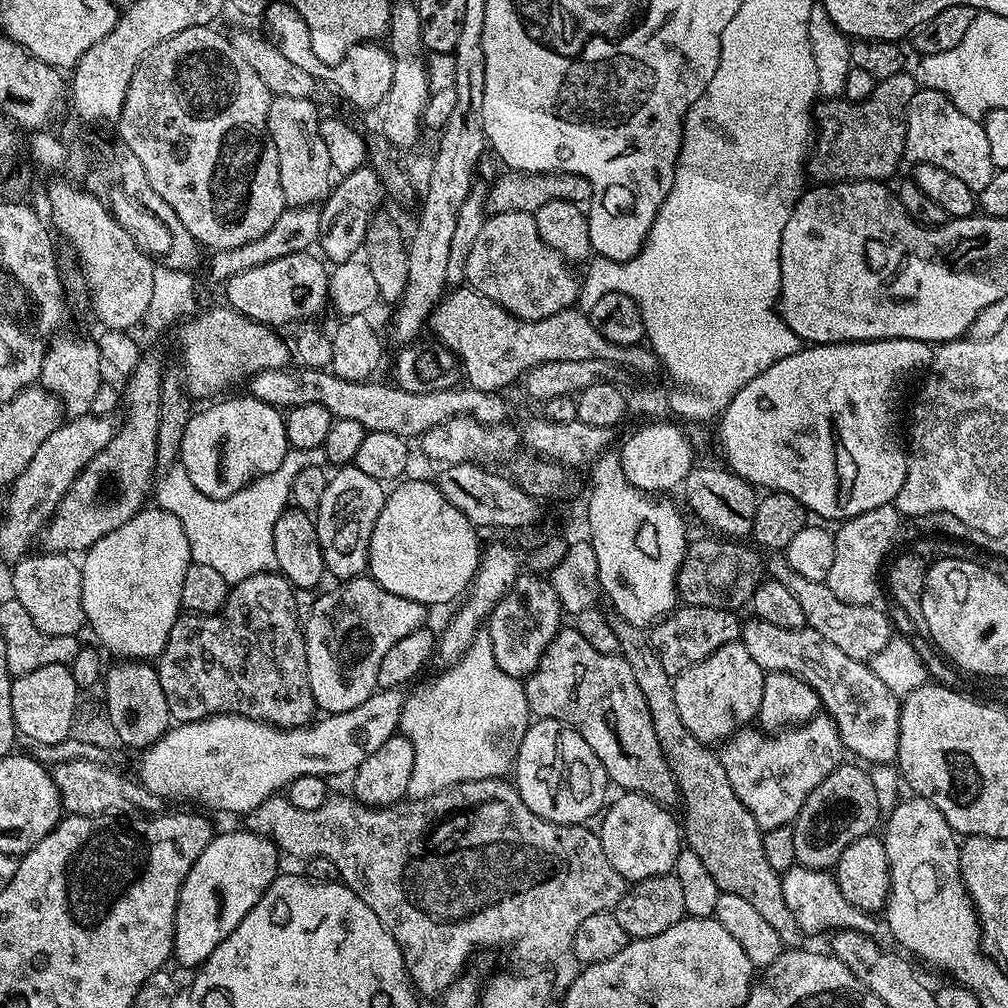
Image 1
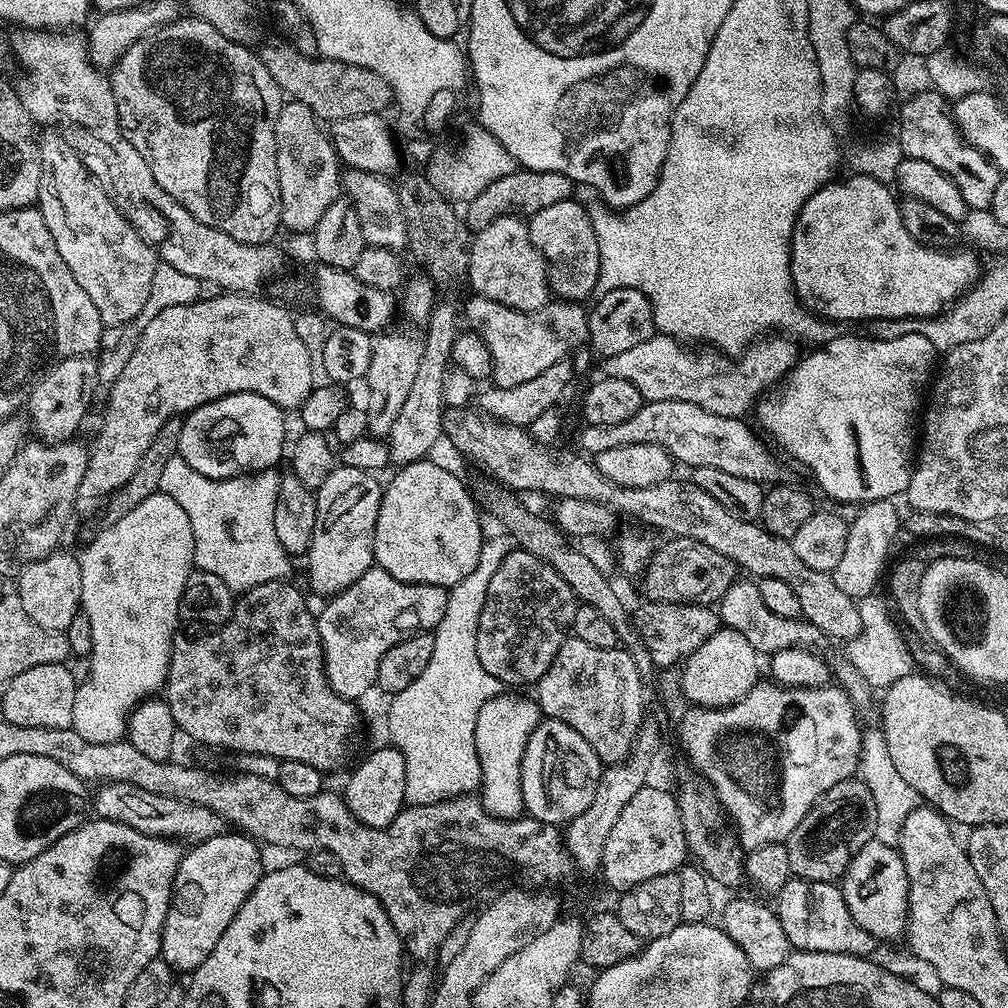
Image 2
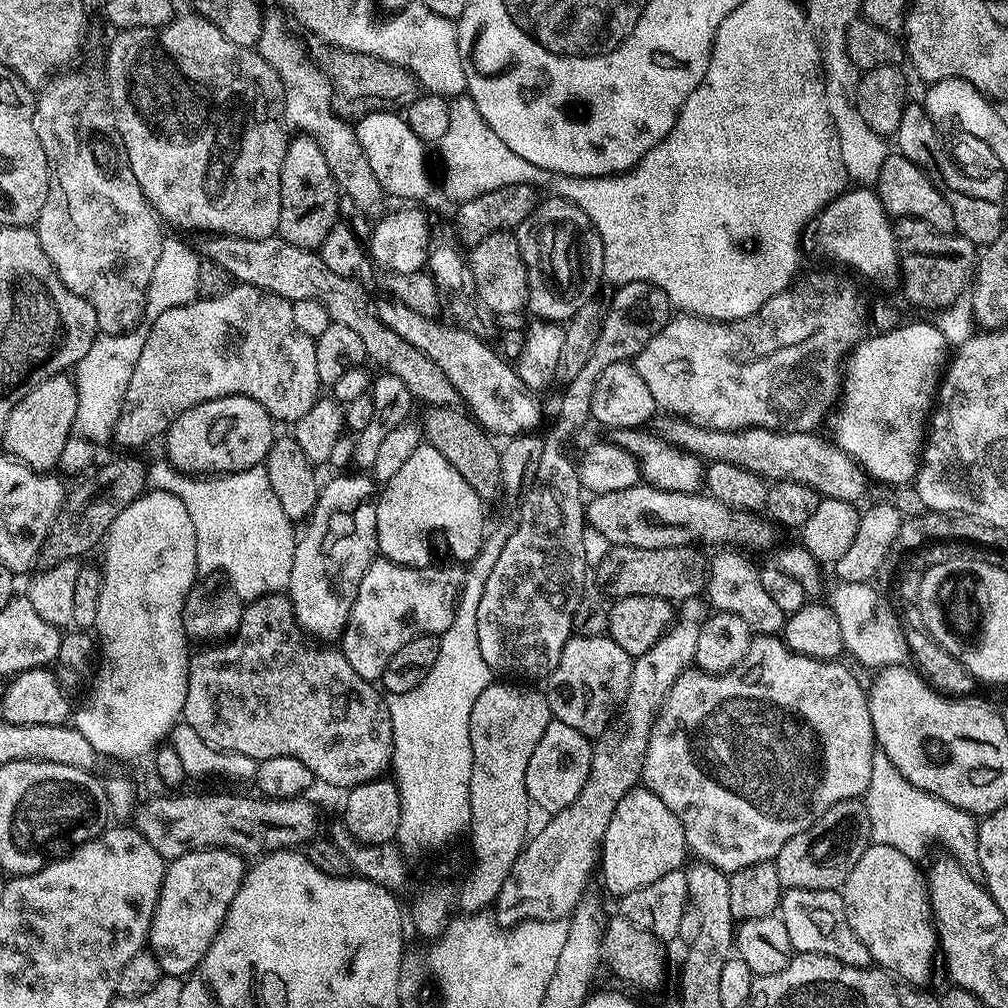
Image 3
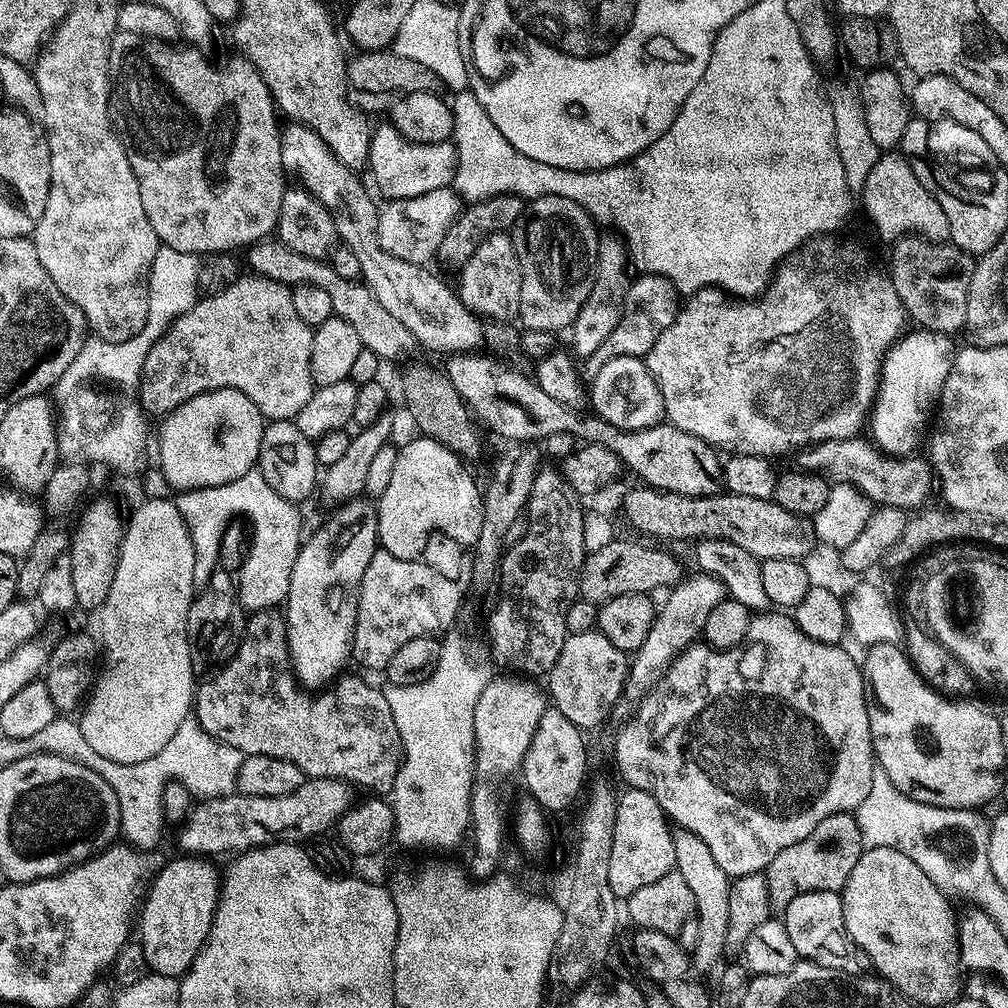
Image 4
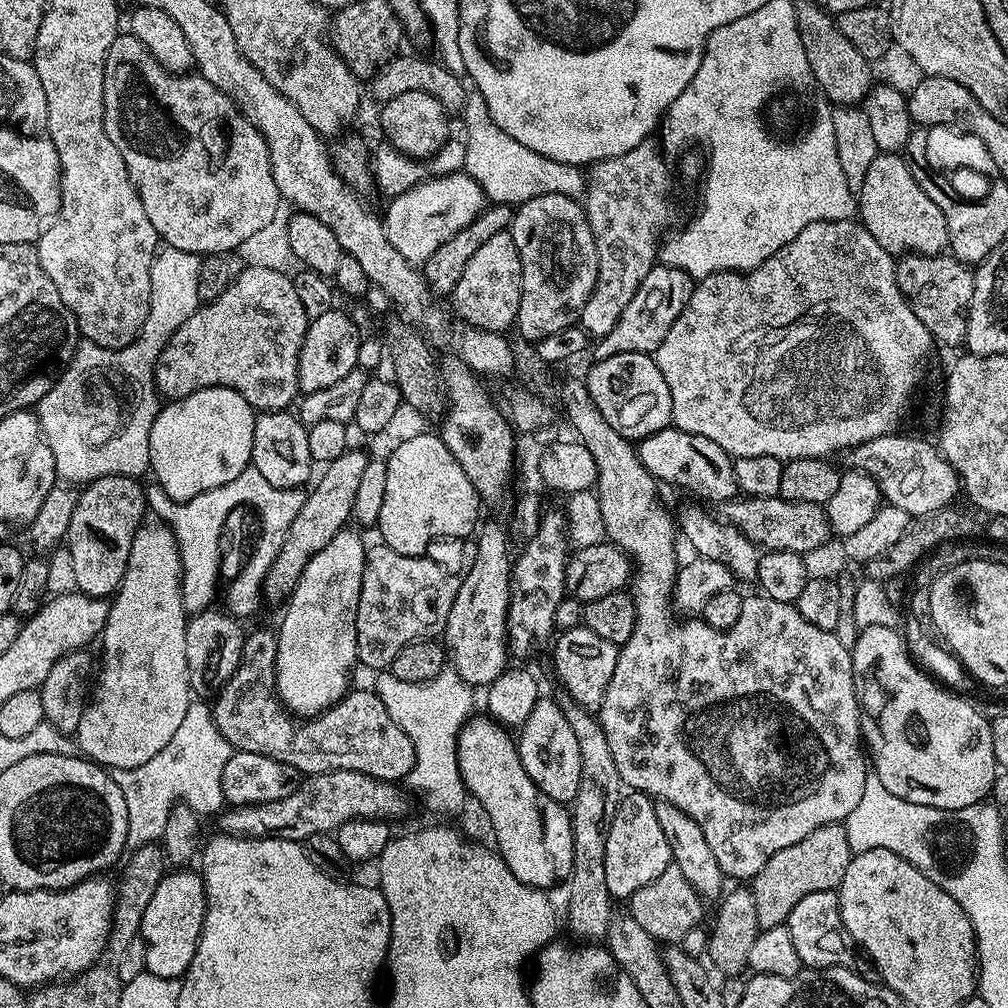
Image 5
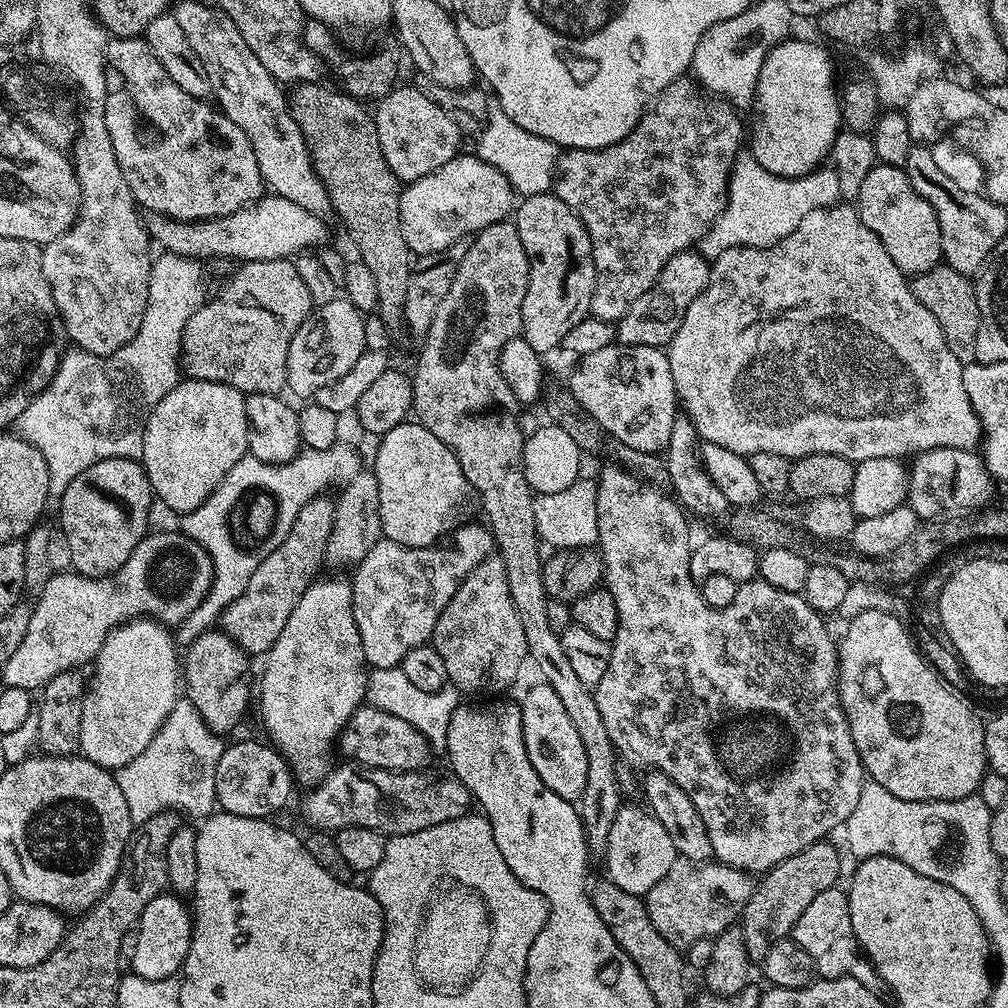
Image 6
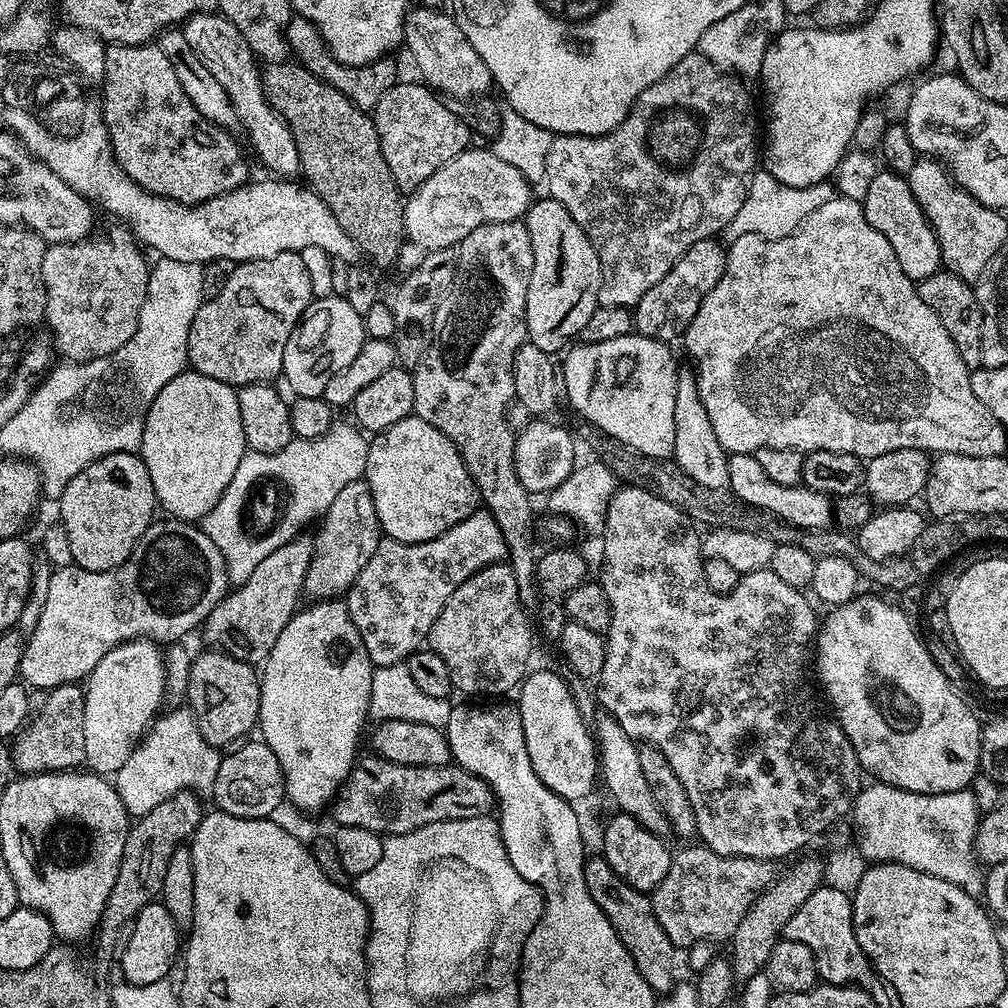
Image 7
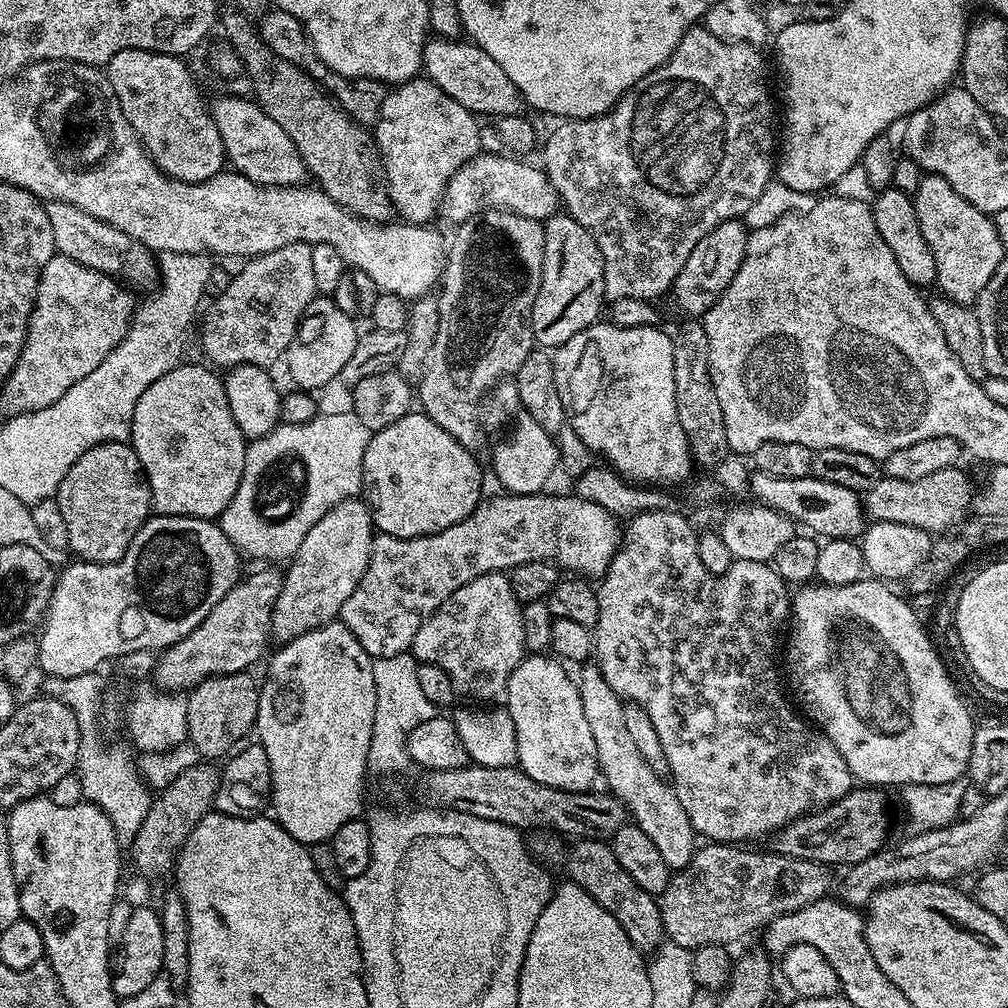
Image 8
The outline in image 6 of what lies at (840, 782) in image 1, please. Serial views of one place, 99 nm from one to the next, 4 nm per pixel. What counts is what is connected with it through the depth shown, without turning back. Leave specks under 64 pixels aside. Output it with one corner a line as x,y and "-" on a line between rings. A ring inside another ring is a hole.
827,839
816,841
806,846
806,850
798,850
790,858
778,862
770,871
759,877
752,889
752,897
746,902
744,914
738,921
738,927
744,932
746,950
749,961
763,961
766,950
770,950
775,934
784,938
792,931
792,927
802,918
802,910
822,894
822,890
837,887
840,876
840,852

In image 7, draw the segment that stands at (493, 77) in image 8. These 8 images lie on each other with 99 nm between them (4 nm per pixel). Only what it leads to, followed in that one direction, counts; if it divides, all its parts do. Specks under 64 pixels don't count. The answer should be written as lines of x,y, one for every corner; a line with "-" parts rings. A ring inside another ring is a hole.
413,7
404,18
404,44
421,72
423,83
453,101
474,101
493,87
486,62
478,58
478,50
470,46
466,34
447,11
438,8

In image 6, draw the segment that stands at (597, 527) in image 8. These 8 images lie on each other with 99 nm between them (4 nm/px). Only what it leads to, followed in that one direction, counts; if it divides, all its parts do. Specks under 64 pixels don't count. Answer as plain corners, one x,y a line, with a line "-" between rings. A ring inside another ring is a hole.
465,522
456,529
454,533
454,539
456,539
456,548
440,548
444,546
433,546
431,548
407,548
402,546
398,542
393,540
380,539
376,545
370,550
370,554
366,554
366,558
362,558
360,563
355,565
353,576
350,576
350,583
352,586
352,609
354,610
354,622
358,626
358,634
360,635
360,641
362,642
362,650
364,651
364,663
372,668
398,668
402,662
402,658
406,658
406,654
410,650
414,650
418,646
429,643
432,638
432,631
434,626
438,626
438,618
442,614
442,610
446,610
446,606
450,602
450,598
454,598
454,594
458,590
458,586
464,579
470,575
480,563
487,558
487,556
493,555
494,541
492,533
483,523
476,524
477,522

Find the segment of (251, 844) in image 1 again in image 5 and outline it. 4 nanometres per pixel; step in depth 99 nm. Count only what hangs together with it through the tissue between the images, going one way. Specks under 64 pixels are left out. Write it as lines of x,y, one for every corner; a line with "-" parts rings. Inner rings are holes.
172,870
160,879
140,923
139,939
146,946
146,972
171,982
188,971
200,941
208,905
203,875
199,871
188,871
192,870

